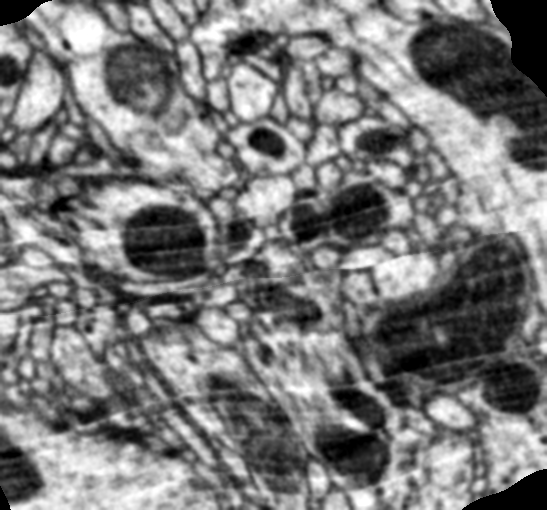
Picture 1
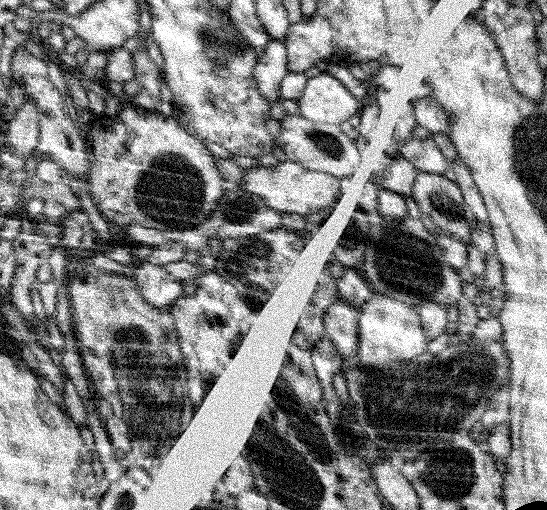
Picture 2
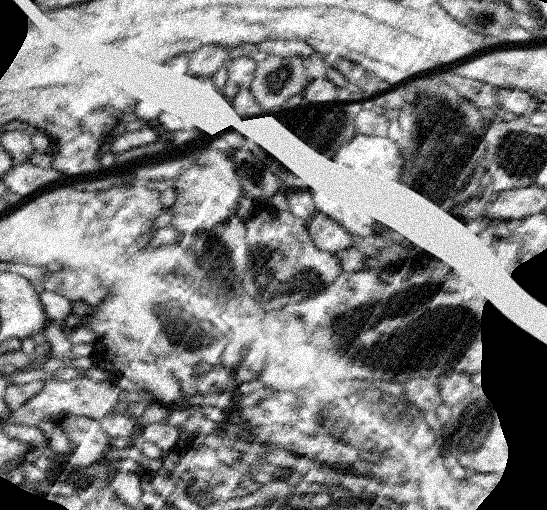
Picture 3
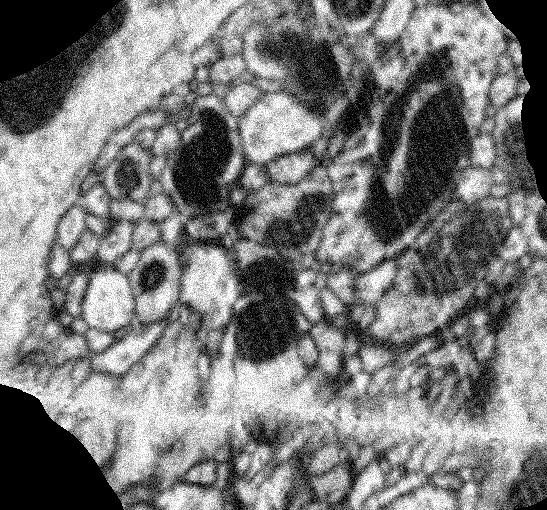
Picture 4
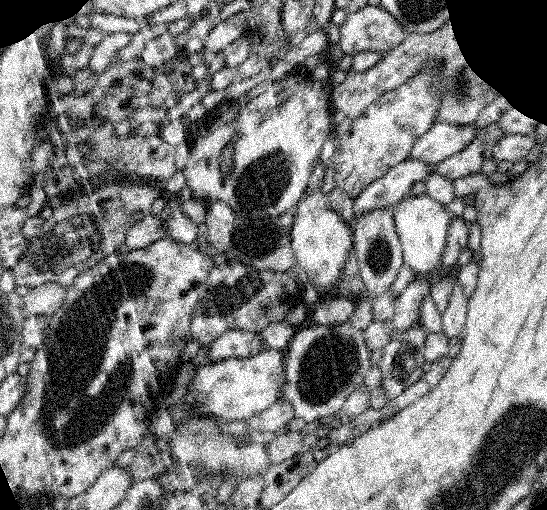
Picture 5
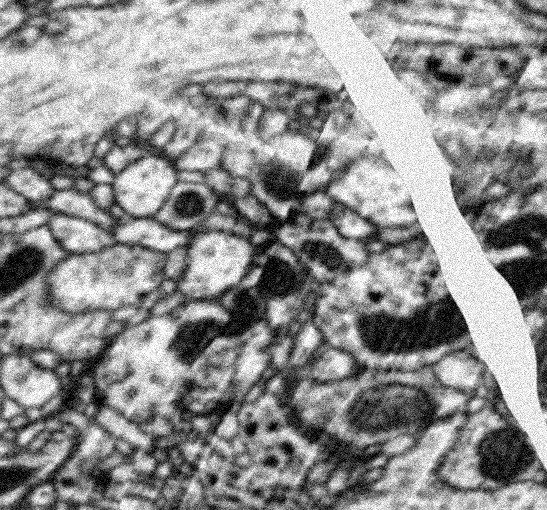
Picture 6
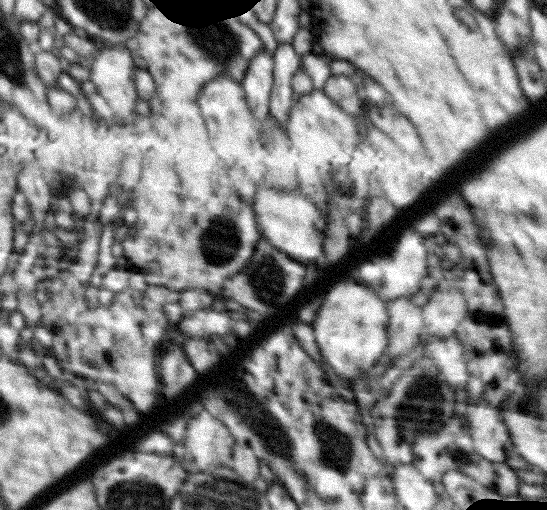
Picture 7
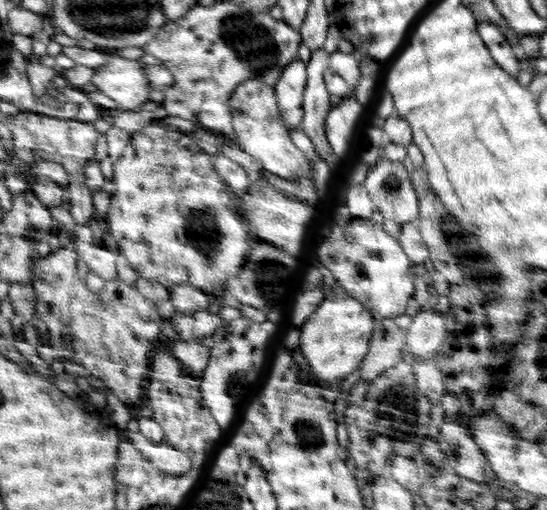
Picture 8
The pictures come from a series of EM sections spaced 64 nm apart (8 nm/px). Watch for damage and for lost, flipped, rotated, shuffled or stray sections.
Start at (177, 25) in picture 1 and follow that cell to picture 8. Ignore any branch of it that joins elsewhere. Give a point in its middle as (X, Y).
(317, 101)

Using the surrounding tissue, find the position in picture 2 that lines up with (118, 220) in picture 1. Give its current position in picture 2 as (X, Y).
(139, 155)

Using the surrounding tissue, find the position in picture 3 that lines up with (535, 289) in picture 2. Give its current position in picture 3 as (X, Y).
(377, 38)

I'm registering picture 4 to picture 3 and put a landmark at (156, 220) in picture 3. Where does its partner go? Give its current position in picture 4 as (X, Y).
(195, 334)

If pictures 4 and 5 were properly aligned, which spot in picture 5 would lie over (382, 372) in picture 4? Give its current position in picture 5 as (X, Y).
(153, 141)

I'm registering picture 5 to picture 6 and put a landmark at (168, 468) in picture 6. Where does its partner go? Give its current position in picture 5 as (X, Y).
(190, 55)

